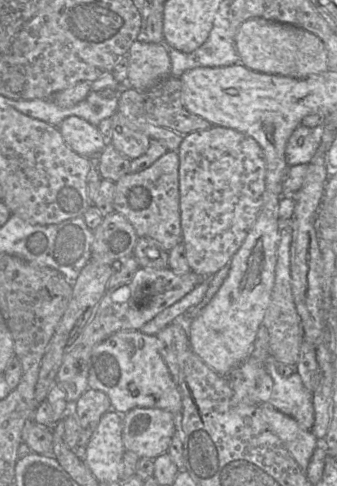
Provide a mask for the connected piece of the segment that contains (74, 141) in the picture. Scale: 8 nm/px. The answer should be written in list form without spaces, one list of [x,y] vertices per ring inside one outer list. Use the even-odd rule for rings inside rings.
[[[74,115],[61,122],[59,131],[72,150],[86,157],[94,152],[101,153],[108,142],[98,127]]]

